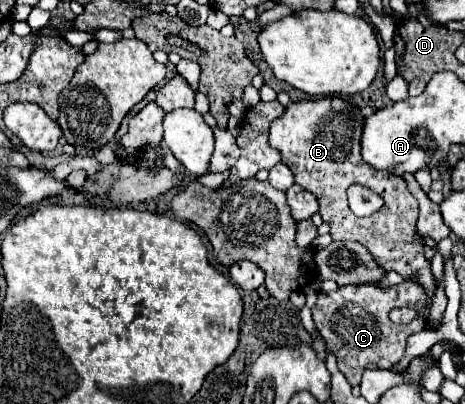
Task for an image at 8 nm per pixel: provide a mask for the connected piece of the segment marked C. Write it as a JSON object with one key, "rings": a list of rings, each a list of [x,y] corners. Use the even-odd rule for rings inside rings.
{"rings":[[[403,281],[399,285],[393,285],[389,289],[379,289],[375,285],[345,285],[337,291],[319,291],[317,303],[313,305],[313,321],[321,337],[325,339],[327,347],[337,355],[337,367],[343,375],[363,375],[367,363],[377,363],[381,369],[391,369],[403,355],[405,355],[405,341],[411,333],[417,333],[423,329],[423,317],[415,319],[409,325],[393,325],[389,319],[389,311],[393,307],[425,307],[425,291],[417,287],[417,283]]]}

